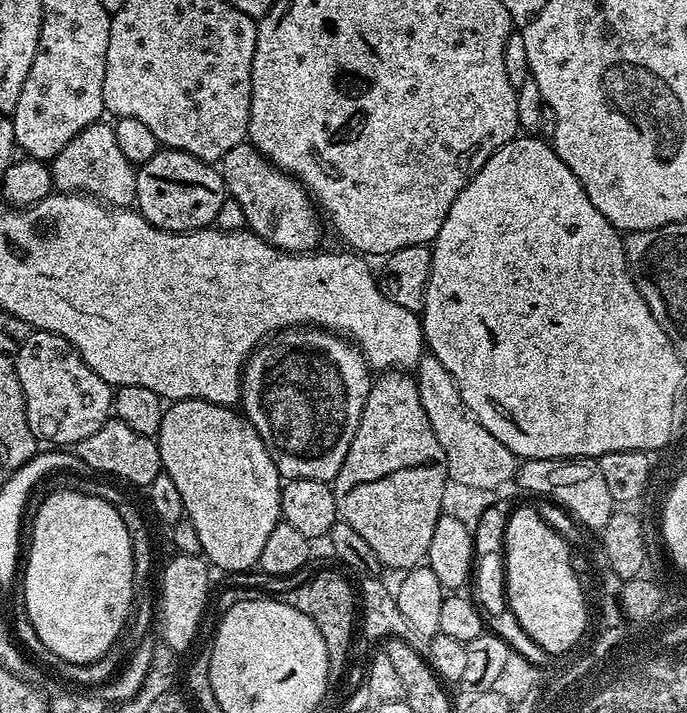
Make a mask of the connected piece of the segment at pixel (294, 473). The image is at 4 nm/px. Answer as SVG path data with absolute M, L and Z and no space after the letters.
M297 326L273 332L252 351L240 379L240 404L243 415L258 430L274 466L285 481L335 481L350 450L362 406L372 389L374 376L360 349L351 340L319 326Z

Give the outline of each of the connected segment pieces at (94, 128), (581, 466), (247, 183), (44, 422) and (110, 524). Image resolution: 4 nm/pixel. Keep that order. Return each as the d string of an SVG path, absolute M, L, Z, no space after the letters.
M111 123L86 126L50 162L52 182L57 192L78 192L103 200L113 208L127 208L136 202L136 168L122 154Z
M588 458L575 460L524 460L516 469L515 483L520 483L528 492L536 496L545 496L566 511L572 512L576 520L581 520L588 528L599 530L606 526L612 517L614 502L610 490L602 478L599 463Z
M248 142L234 146L234 150L227 152L224 159L219 161L218 167L224 177L227 195L236 200L238 206L242 206L242 214L246 214L247 227L264 239L267 244L272 244L276 248L282 249L283 252L314 252L321 247L321 213L308 189L296 177L290 176L287 172L276 167Z
M32 330L25 340L19 341L16 369L26 402L26 422L30 422L30 430L37 441L49 440L48 444L52 446L75 446L82 438L90 438L90 434L94 434L94 430L102 427L113 415L113 385L98 378L98 374L94 374L94 370L86 366L76 347L58 334Z
M60 488L57 492L52 492L40 504L40 509L36 512L36 517L32 520L32 541L26 544L26 563L22 568L22 582L24 578L24 604L22 610L30 618L38 638L42 642L45 653L57 656L57 661L65 664L89 665L103 656L109 655L113 651L120 632L125 631L126 625L132 615L134 597L138 591L138 581L136 579L136 567L134 566L134 554L132 553L132 539L126 530L126 522L118 514L115 504L111 499L100 496L91 496L88 492L75 492L72 488Z

